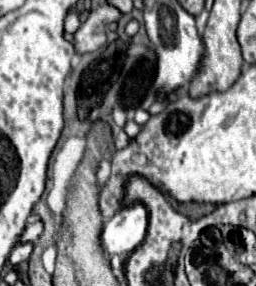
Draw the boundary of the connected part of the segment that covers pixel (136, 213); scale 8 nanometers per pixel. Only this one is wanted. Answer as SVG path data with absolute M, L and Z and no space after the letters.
M141 202L123 206L109 222L105 222L101 240L107 254L129 256L145 238L149 212Z

